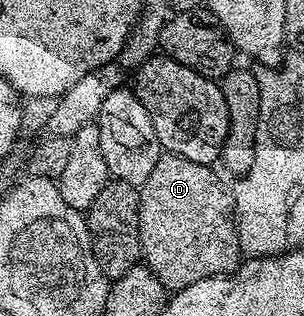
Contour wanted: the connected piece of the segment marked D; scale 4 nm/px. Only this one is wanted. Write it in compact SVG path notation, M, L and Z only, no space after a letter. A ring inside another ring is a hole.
M163 152L153 172L149 172L149 180L138 187L139 235L143 249L141 258L168 292L184 290L189 284L197 284L197 280L216 278L218 274L228 275L240 265L239 232L235 229L233 194L215 172L205 164L193 164L193 160Z

